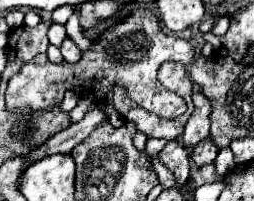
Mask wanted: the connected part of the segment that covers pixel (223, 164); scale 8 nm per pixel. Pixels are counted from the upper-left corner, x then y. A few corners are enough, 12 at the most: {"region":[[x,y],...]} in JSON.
{"region":[[221,148],[215,158],[215,176],[225,176],[233,166],[233,152]]}

